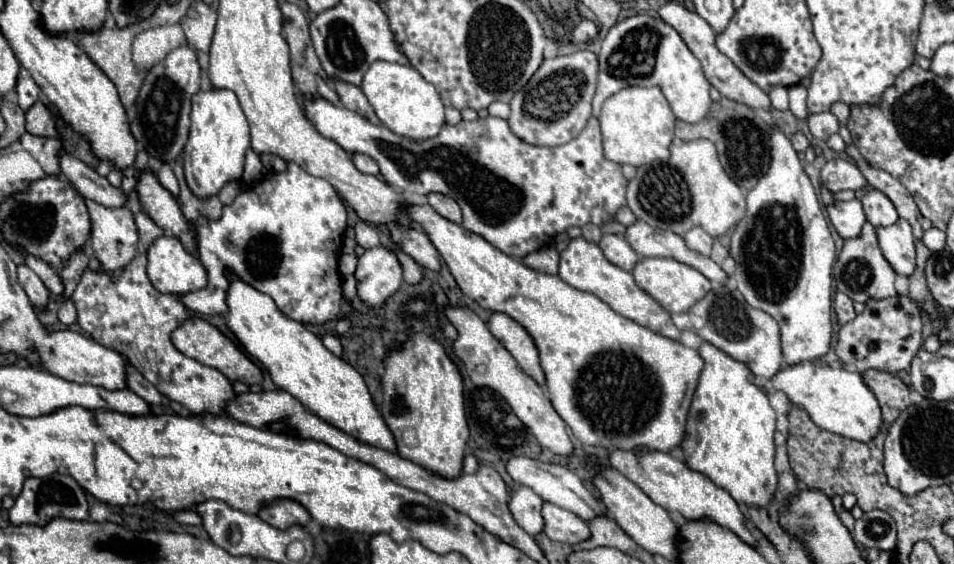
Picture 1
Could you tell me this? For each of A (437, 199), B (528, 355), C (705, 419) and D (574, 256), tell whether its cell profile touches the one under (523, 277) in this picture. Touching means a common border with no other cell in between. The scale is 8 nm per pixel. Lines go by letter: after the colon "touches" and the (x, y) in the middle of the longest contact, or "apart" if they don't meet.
A: touches (440, 214)
B: touches (530, 336)
C: touches (692, 396)
D: touches (614, 310)

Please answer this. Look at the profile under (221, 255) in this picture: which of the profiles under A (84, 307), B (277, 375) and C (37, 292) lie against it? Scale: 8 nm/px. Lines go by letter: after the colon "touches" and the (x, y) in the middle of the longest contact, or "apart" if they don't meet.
A: touches (183, 305)
B: touches (256, 290)
C: apart

